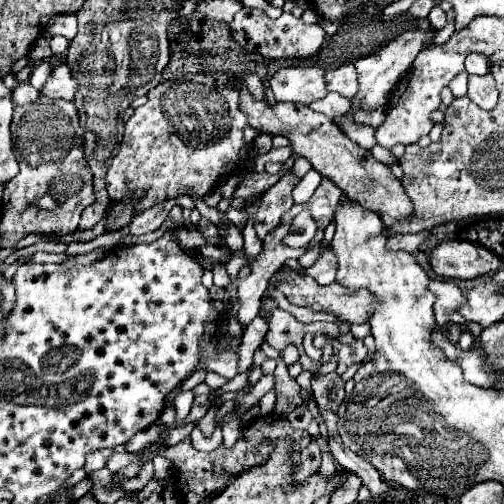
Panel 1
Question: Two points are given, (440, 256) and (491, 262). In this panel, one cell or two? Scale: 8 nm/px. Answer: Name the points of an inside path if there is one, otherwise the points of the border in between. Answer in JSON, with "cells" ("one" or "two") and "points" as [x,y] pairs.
{"cells":"one","points":[[465,267]]}

